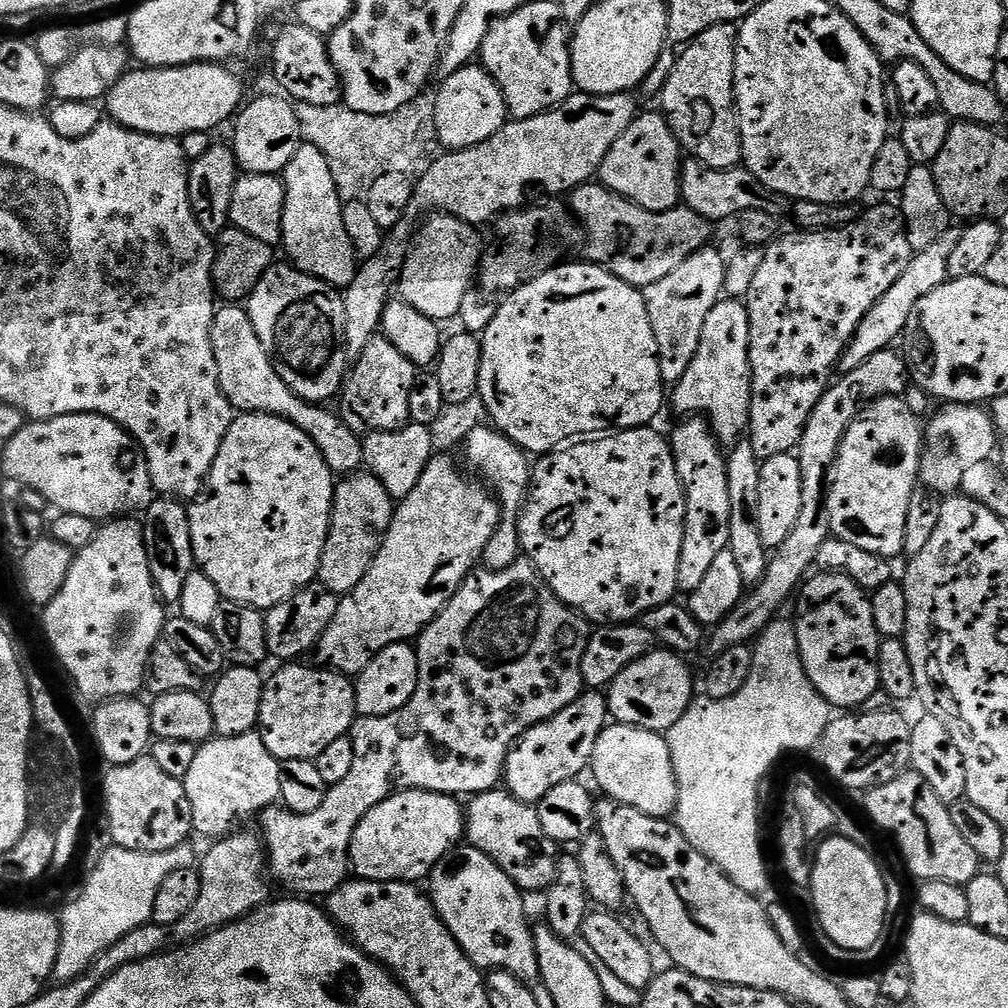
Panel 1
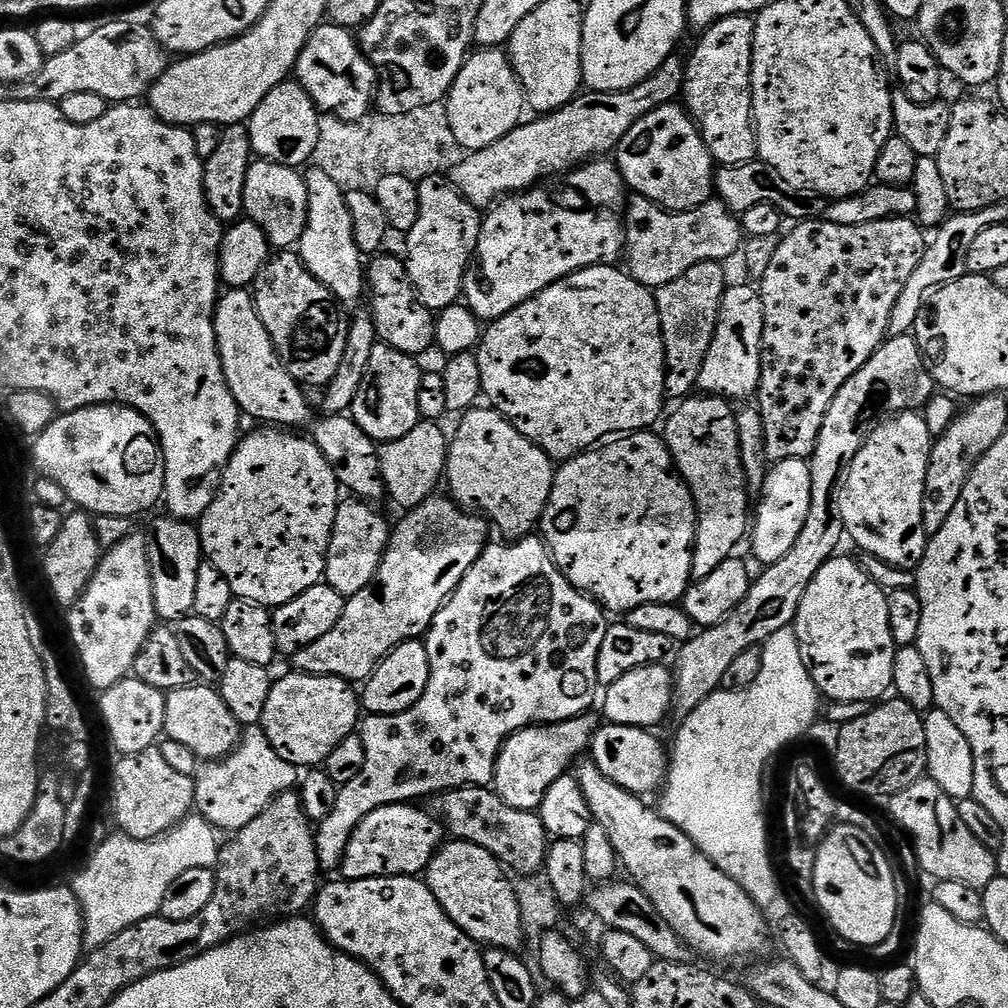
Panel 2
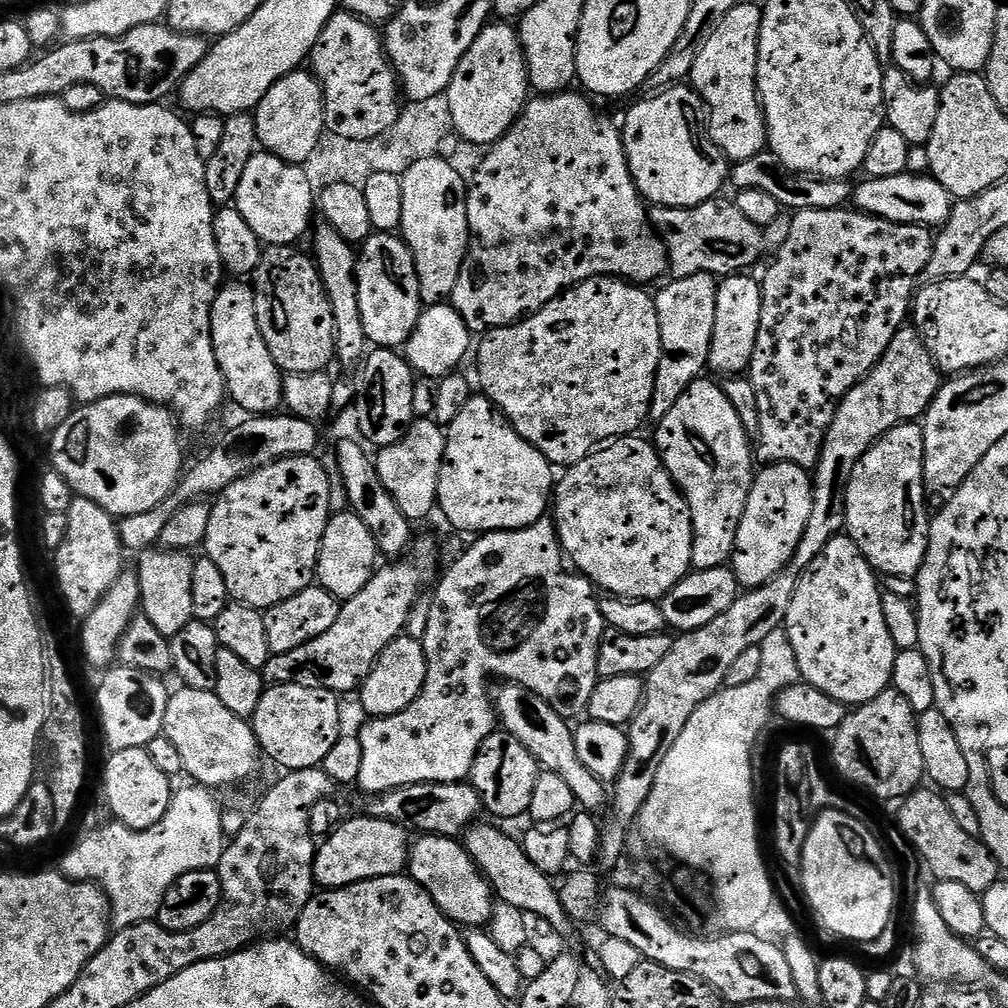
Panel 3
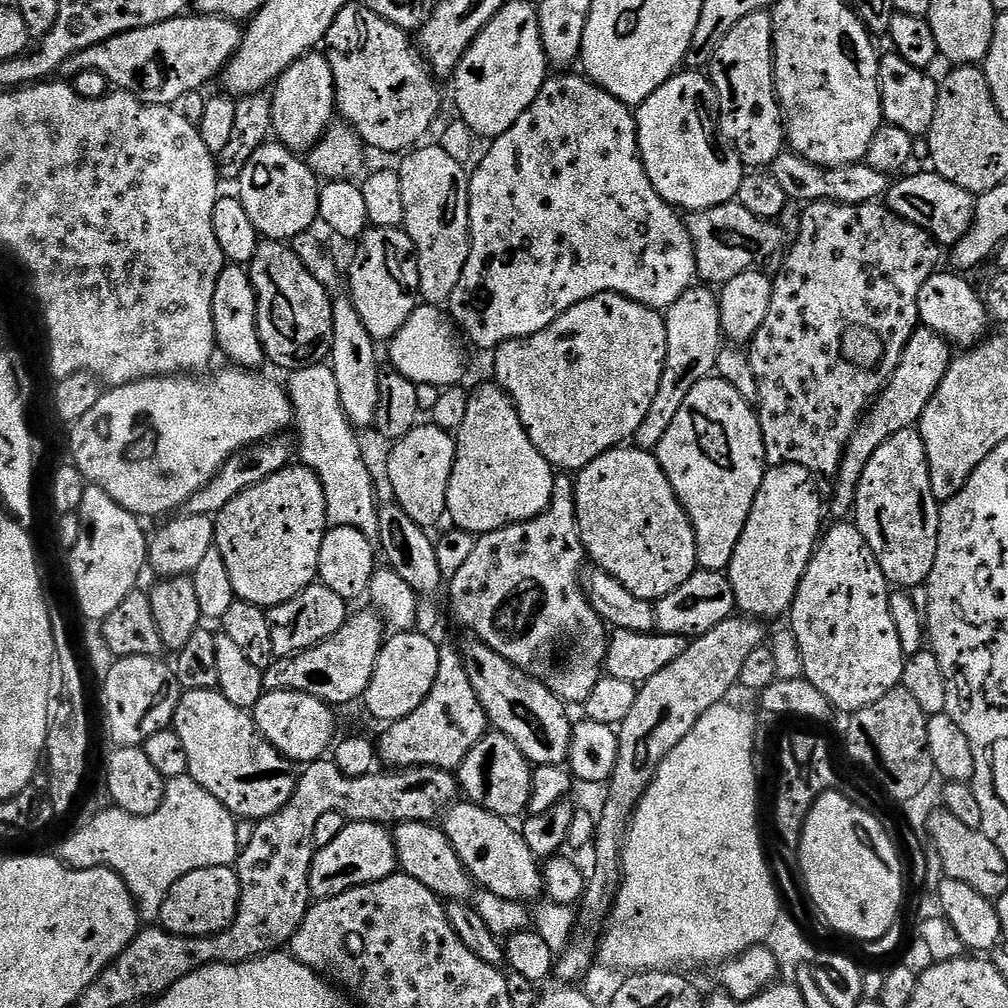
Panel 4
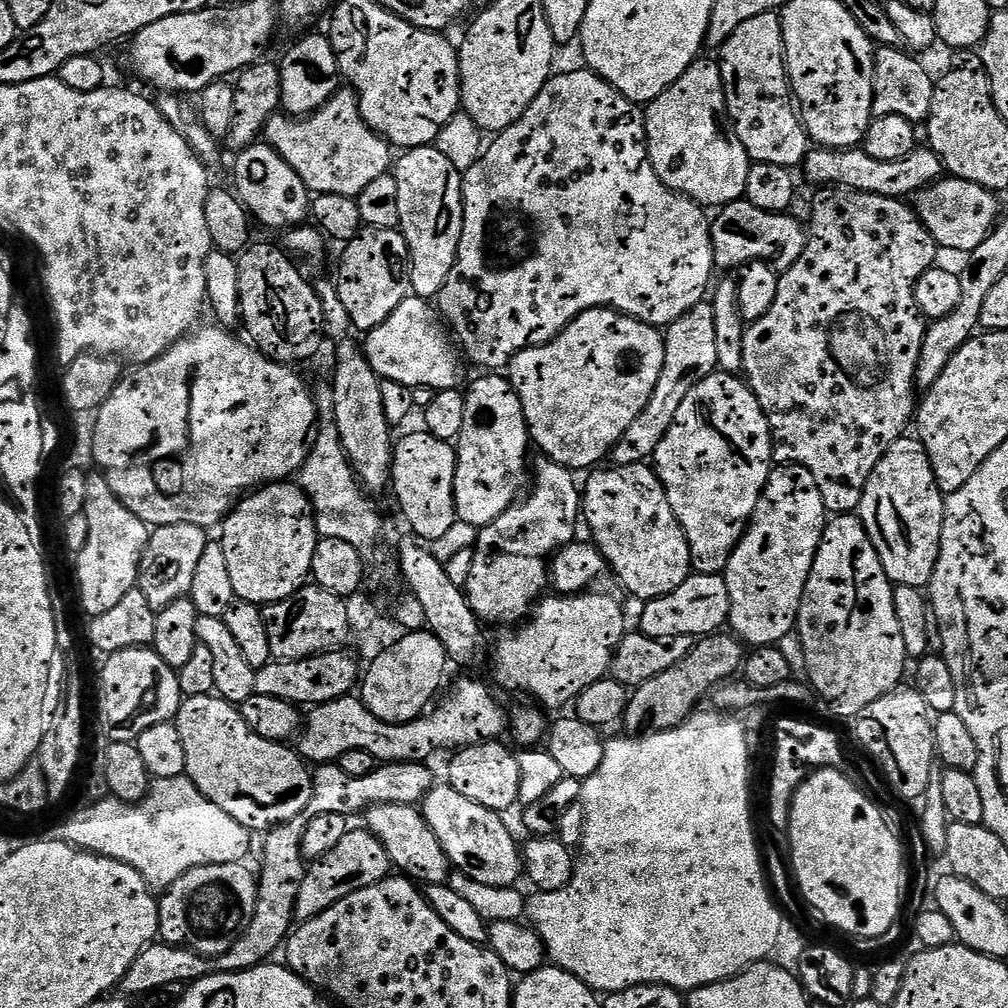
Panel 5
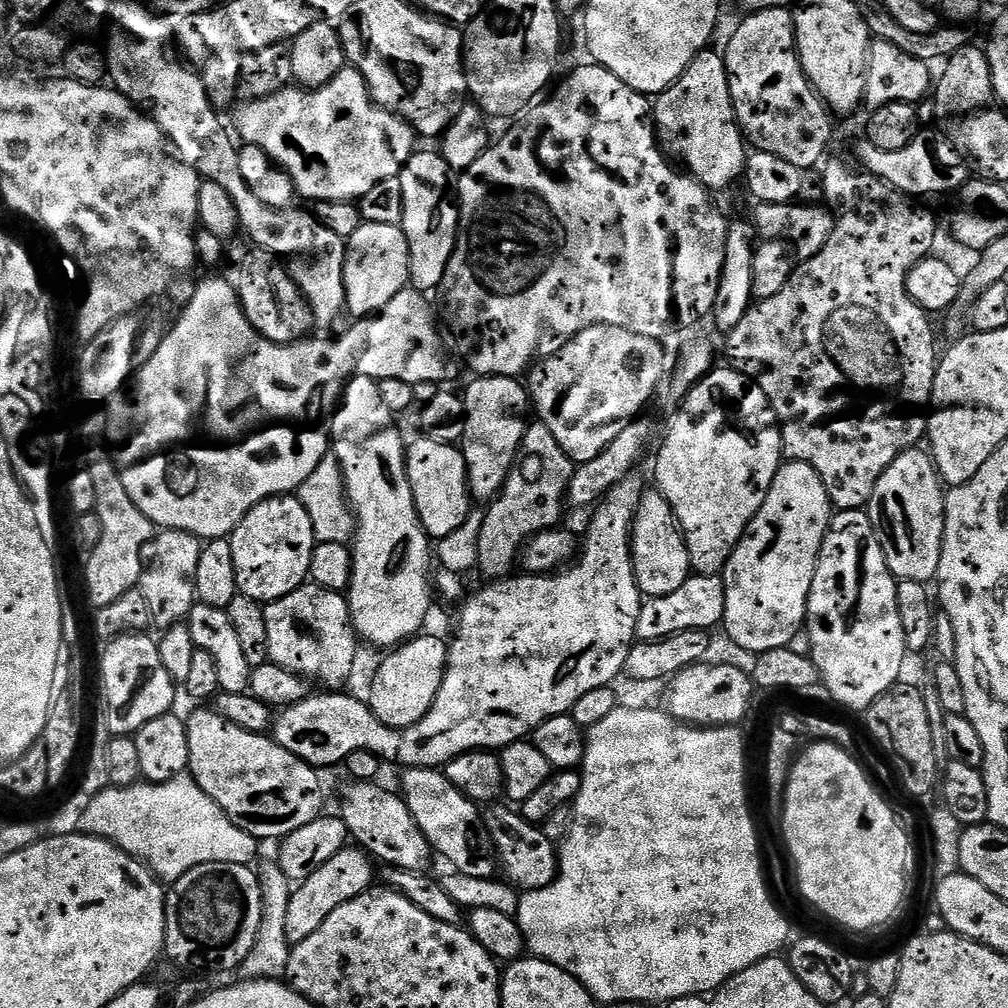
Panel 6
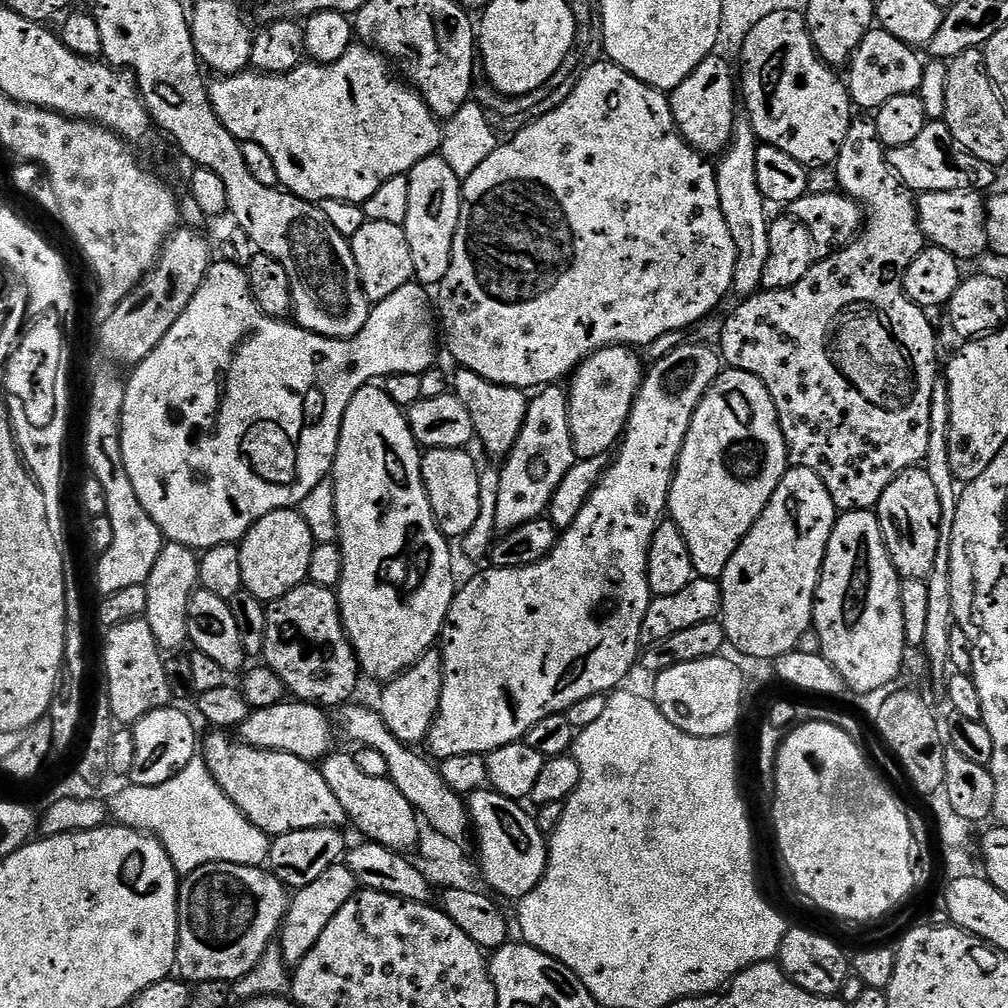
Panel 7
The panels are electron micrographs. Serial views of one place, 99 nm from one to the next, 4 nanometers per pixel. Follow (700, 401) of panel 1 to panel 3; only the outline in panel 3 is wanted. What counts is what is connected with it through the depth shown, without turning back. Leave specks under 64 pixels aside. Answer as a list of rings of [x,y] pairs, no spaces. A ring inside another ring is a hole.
[[[752,274],[723,277],[718,284],[718,306],[714,318],[714,338],[708,355],[708,368],[721,372],[721,377],[736,378],[749,371],[758,338],[758,326],[764,302],[764,290]]]

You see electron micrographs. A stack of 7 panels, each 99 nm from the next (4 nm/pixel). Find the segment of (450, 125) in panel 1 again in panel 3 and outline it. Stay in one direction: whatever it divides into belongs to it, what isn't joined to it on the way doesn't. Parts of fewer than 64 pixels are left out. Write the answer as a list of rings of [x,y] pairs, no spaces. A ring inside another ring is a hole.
[[[492,22],[466,50],[446,93],[455,135],[472,144],[491,146],[510,131],[530,99],[528,67],[519,31],[508,22]]]

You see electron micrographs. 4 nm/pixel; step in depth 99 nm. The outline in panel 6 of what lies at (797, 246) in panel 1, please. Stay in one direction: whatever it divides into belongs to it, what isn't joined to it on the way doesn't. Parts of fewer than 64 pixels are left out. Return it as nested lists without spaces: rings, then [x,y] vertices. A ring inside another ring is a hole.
[[[829,159],[827,163],[823,165],[824,168],[824,200],[823,203],[831,208],[831,211],[835,213],[834,223],[832,225],[832,233],[830,238],[826,242],[826,246],[822,246],[822,250],[818,250],[818,254],[814,254],[814,258],[809,260],[800,260],[799,263],[793,267],[792,277],[786,282],[786,286],[782,286],[782,290],[778,290],[778,294],[774,294],[774,298],[766,298],[765,300],[758,300],[753,303],[752,307],[748,309],[746,318],[742,318],[742,322],[738,322],[738,326],[734,326],[732,332],[727,333],[726,339],[728,340],[724,344],[724,352],[728,355],[727,363],[735,370],[740,372],[744,376],[747,376],[752,383],[757,384],[762,390],[762,394],[766,394],[766,398],[770,402],[772,407],[772,413],[776,416],[776,422],[780,429],[780,442],[782,445],[782,452],[788,460],[797,460],[803,464],[808,464],[816,471],[818,478],[822,478],[822,486],[826,486],[826,494],[828,495],[828,501],[832,503],[833,509],[849,512],[855,508],[863,509],[868,503],[868,499],[874,494],[874,486],[878,482],[878,478],[882,478],[882,474],[886,470],[886,466],[890,466],[890,462],[894,462],[894,458],[898,458],[898,454],[908,451],[910,448],[917,447],[925,439],[926,436],[926,411],[924,407],[929,407],[932,398],[932,387],[934,386],[934,378],[936,377],[936,365],[938,363],[938,351],[936,352],[936,336],[932,333],[932,324],[930,321],[929,313],[925,312],[923,308],[919,308],[916,303],[908,296],[906,290],[906,278],[910,274],[910,270],[920,260],[928,259],[932,248],[936,244],[936,220],[923,208],[923,203],[917,202],[913,197],[906,196],[904,193],[894,190],[886,182],[882,182],[876,176],[871,176],[870,173],[863,170],[855,170],[851,172],[846,165],[840,160]]]

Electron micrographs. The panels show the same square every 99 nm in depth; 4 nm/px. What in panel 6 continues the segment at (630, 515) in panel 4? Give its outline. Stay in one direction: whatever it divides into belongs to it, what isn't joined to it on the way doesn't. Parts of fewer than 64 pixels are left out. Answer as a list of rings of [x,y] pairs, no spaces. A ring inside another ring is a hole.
[[[645,491],[642,497],[632,530],[632,565],[640,591],[648,598],[674,594],[674,590],[678,590],[678,586],[682,586],[682,582],[693,575],[684,534],[676,523],[676,517],[672,515],[668,499],[660,495],[659,491]]]

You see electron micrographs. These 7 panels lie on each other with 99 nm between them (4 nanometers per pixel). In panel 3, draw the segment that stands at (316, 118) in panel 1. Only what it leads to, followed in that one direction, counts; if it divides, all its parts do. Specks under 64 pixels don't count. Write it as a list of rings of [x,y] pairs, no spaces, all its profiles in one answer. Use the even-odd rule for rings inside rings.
[[[447,95],[417,100],[408,107],[403,109],[399,124],[373,140],[347,140],[325,134],[318,146],[314,146],[314,154],[310,154],[302,166],[310,182],[320,188],[334,186],[338,182],[362,186],[374,174],[400,176],[414,166],[414,162],[437,155],[440,147],[447,142],[448,135],[451,137],[454,132]]]

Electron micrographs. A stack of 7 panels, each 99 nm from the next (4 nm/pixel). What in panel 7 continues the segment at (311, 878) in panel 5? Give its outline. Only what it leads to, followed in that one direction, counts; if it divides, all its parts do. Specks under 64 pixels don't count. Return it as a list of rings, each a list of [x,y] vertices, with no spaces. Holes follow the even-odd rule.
[[[341,862],[330,866],[330,870],[325,870],[315,882],[310,882],[310,886],[295,889],[294,895],[288,902],[288,913],[284,916],[284,923],[280,925],[278,933],[278,945],[282,958],[288,966],[295,966],[314,950],[314,942],[322,938],[322,930],[330,926],[330,918],[350,902],[350,898],[355,896],[358,885],[354,874],[350,874],[347,863]]]

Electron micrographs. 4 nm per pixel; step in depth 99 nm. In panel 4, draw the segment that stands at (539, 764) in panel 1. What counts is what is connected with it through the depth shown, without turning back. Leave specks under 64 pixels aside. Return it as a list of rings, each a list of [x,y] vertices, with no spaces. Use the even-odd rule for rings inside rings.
[[[492,730],[472,747],[470,754],[466,754],[460,764],[460,791],[471,803],[486,809],[490,814],[505,818],[523,817],[530,800],[533,771],[533,765],[528,763],[522,750],[518,750],[518,746],[514,746],[506,734]]]

